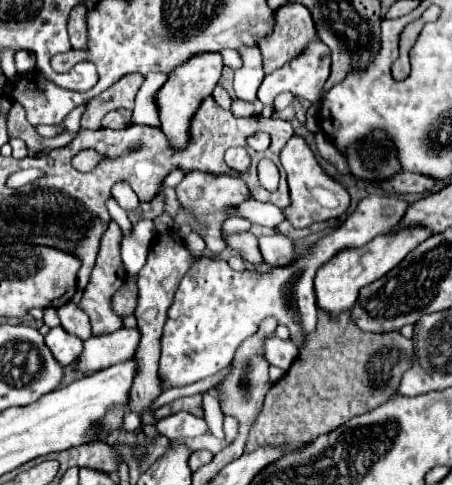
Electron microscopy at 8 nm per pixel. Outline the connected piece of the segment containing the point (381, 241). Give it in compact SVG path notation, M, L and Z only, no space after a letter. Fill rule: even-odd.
M406 228L406 232L394 232L394 236L376 236L362 248L346 248L338 252L332 260L328 260L314 278L314 292L316 292L316 304L322 312L336 318L338 314L350 310L358 298L358 290L384 274L388 274L392 268L396 268L408 252L412 252L418 244L422 244L430 232L424 228Z

